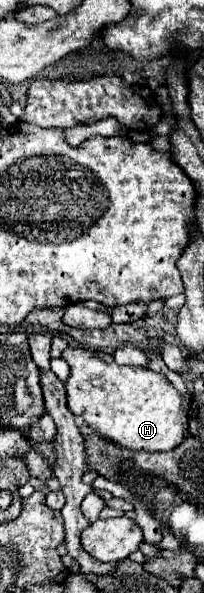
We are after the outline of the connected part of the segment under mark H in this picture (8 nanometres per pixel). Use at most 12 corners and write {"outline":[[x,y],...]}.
{"outline":[[64,349],[70,411],[124,449],[184,439],[164,375]]}

